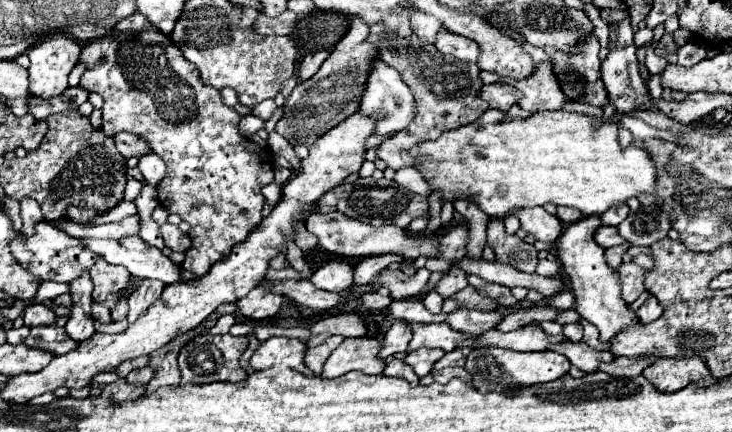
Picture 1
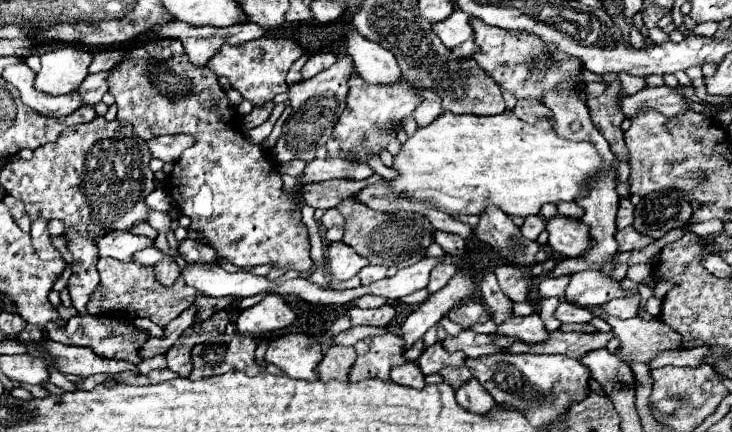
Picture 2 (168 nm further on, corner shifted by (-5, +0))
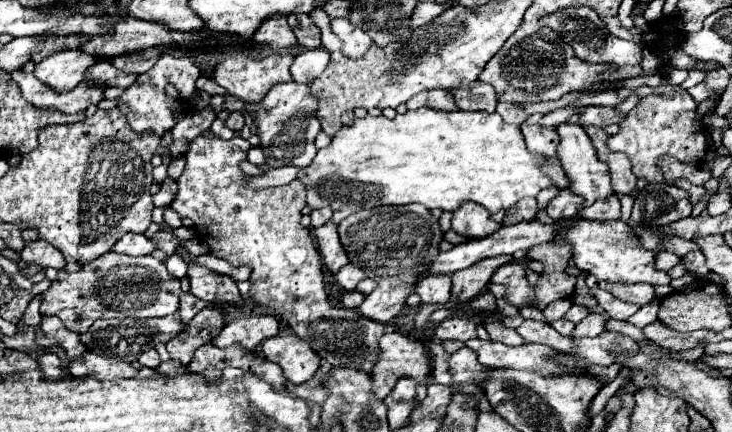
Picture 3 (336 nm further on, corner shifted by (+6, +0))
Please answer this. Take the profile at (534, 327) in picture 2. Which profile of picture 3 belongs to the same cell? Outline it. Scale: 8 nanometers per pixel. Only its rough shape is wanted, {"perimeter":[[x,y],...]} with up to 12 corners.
{"perimeter":[[523,321],[517,329],[529,343],[543,343],[561,353],[575,353],[571,337],[549,323]]}

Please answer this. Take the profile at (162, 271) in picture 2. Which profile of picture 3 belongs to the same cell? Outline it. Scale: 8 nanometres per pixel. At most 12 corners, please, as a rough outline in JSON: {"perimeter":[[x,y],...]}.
{"perimeter":[[157,231],[153,241],[161,251],[173,255],[179,247],[171,231]]}

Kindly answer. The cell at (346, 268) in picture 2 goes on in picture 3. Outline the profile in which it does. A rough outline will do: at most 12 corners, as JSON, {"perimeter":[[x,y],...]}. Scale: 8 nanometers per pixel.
{"perimeter":[[333,221],[315,229],[321,257],[331,273],[347,265]]}

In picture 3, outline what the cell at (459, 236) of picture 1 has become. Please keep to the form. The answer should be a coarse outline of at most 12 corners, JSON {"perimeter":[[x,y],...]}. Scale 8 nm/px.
{"perimeter":[[451,275],[423,277],[415,289],[423,303],[451,299]]}

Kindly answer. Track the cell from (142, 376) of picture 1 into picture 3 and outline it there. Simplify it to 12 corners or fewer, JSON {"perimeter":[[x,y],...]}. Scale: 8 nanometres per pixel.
{"perimeter":[[155,349],[139,357],[139,363],[157,369],[161,359]]}

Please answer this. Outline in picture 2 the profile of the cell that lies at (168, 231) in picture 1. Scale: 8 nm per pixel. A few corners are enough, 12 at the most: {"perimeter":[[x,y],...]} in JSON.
{"perimeter":[[186,237],[180,255],[186,263],[214,263],[214,251]]}

